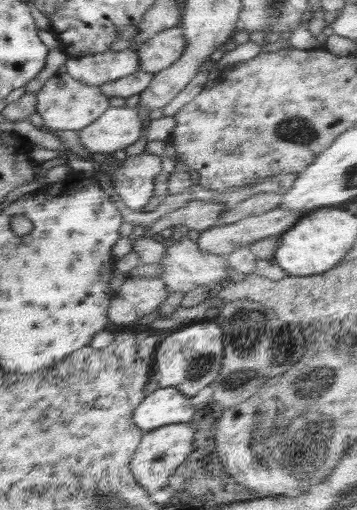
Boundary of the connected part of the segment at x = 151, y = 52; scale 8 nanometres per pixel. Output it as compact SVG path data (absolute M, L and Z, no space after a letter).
M177 25L157 33L136 48L140 71L153 74L162 72L179 60L186 47L183 30Z

